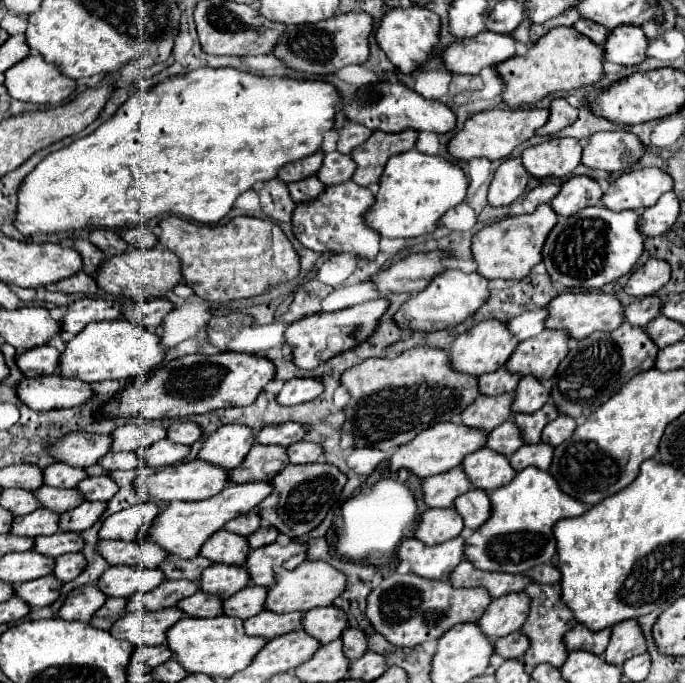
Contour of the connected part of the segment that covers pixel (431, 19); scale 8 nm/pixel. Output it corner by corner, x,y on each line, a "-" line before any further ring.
422,6
412,8
392,8
386,10
386,14
380,20
378,30
374,32
374,38
378,46
384,50
384,54
390,58
390,62
400,68
400,72
408,74
416,70
420,64
426,62
432,48
438,44
438,30
440,30
440,18

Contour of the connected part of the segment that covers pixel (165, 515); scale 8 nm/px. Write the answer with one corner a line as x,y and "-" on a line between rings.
246,482
246,484
232,484
226,486
222,494
216,494
208,500
200,502
170,502
166,510
160,512
154,526
146,530
146,540
152,540
160,544
164,550
168,550
172,556
178,558
194,558
202,544
218,530
224,528
224,524
232,518
238,518
250,510
254,510
268,494
272,494
272,482

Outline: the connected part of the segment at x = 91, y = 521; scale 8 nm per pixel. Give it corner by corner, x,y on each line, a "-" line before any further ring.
82,502
78,508
62,514
60,530
72,530
72,532
88,530
88,526
94,526
100,520
106,506
108,506
106,502

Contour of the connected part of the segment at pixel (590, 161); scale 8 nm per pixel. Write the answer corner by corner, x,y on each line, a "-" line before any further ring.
626,130
596,132
582,150
582,164
592,170
624,172
644,154
644,144

